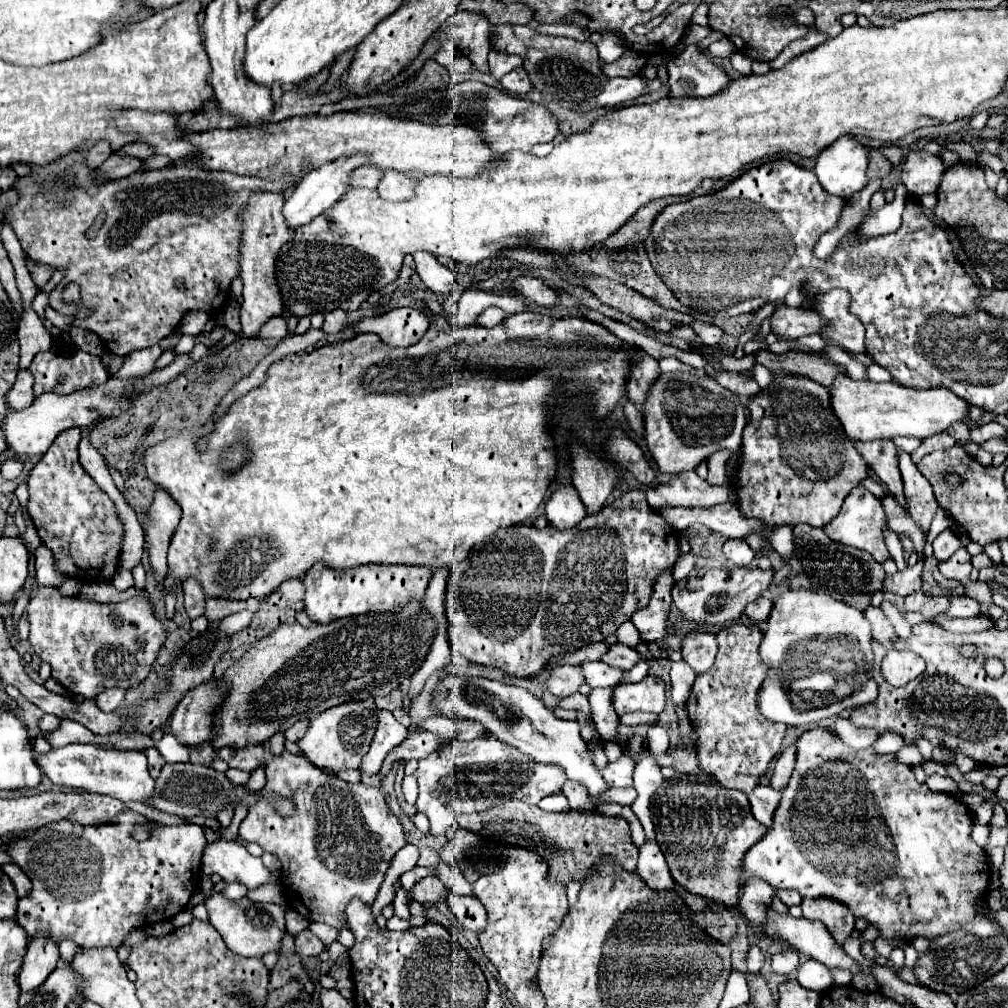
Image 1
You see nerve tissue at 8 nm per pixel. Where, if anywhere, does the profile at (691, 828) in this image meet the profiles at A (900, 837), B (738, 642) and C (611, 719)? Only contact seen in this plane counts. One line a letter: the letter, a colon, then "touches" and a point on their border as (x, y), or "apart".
A: touches (745, 854)
B: touches (720, 782)
C: apart

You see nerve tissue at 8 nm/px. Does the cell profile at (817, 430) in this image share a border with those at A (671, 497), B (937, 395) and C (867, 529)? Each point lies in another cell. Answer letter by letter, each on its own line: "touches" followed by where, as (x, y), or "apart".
A: touches (733, 493)
B: touches (837, 418)
C: touches (835, 517)

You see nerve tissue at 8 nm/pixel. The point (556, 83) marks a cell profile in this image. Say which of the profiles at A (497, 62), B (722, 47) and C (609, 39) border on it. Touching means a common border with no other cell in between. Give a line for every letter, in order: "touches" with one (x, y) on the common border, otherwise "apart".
A: touches (509, 53)
B: apart
C: touches (597, 51)

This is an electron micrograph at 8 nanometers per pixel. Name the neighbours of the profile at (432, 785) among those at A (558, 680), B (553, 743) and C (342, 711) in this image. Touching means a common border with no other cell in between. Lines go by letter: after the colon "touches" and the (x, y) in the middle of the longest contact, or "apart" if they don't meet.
A: apart
B: touches (528, 755)
C: apart

